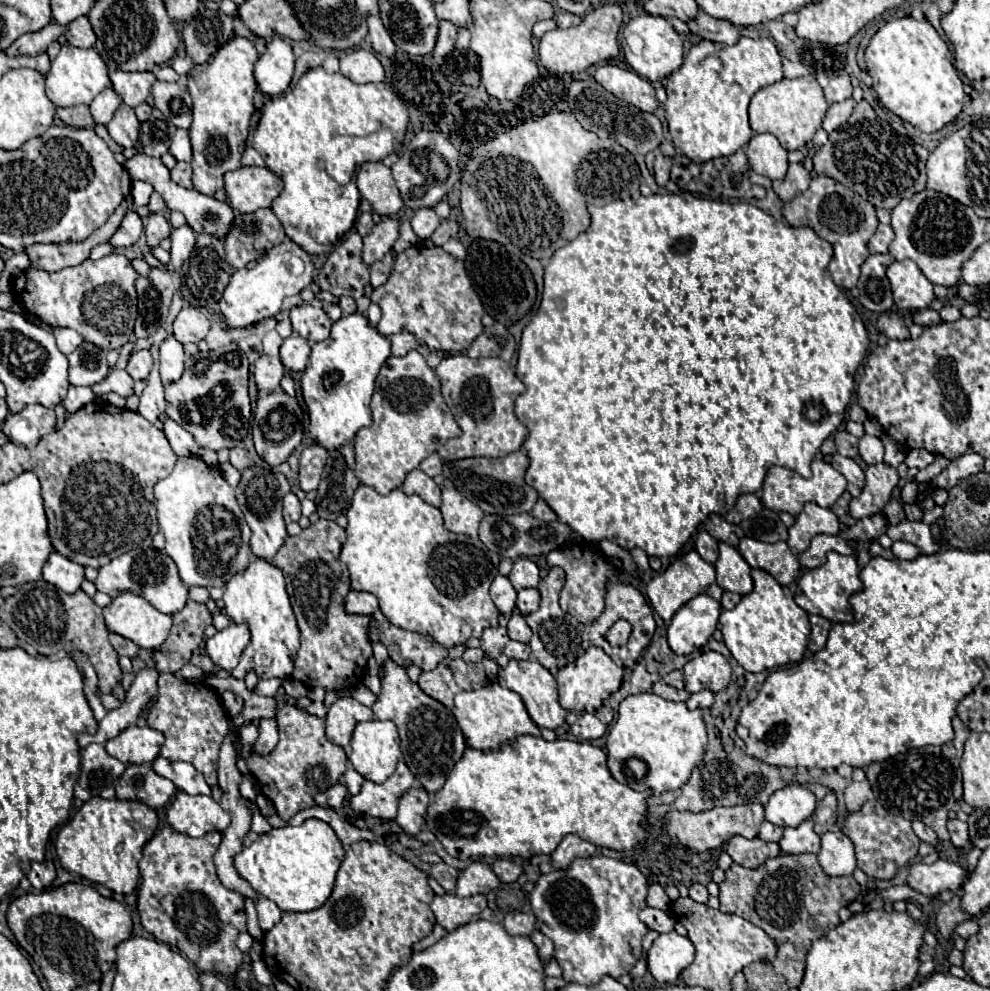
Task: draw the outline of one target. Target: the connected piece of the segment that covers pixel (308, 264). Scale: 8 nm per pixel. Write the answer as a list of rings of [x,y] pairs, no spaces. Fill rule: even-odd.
[[[292,241],[276,245],[258,263],[248,265],[244,269],[236,269],[232,273],[224,297],[218,303],[224,321],[230,327],[248,327],[252,323],[278,315],[284,297],[298,295],[302,289],[306,289],[314,281],[314,273],[316,267],[312,255],[306,253],[302,247],[294,245]]]

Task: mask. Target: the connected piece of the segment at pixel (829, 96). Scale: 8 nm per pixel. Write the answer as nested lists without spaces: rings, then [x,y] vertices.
[[[840,75],[830,79],[830,83],[824,89],[826,101],[834,103],[834,101],[844,101],[848,97],[852,97],[852,83],[850,83],[850,75]]]

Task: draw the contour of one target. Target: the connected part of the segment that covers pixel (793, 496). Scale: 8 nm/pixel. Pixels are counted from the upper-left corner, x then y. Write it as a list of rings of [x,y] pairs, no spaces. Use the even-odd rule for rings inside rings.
[[[814,459],[810,479],[804,479],[796,471],[790,471],[790,469],[784,469],[784,467],[772,467],[764,477],[764,485],[762,485],[762,491],[760,491],[760,501],[762,501],[764,507],[768,507],[772,511],[786,511],[786,513],[796,517],[796,515],[800,515],[804,503],[808,503],[808,501],[818,503],[820,507],[832,507],[834,501],[844,493],[844,489],[846,489],[844,475],[840,475],[824,459]]]

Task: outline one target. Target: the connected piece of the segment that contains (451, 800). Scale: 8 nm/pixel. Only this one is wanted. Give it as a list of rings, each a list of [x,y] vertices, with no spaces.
[[[520,735],[498,749],[478,751],[468,747],[448,773],[444,787],[432,795],[424,829],[436,835],[448,855],[462,861],[470,857],[522,857],[528,861],[540,853],[554,853],[558,843],[570,833],[596,847],[624,851],[644,839],[642,819],[646,817],[648,797],[648,791],[632,791],[608,773],[606,753],[600,747],[586,741],[544,741],[542,737]]]

